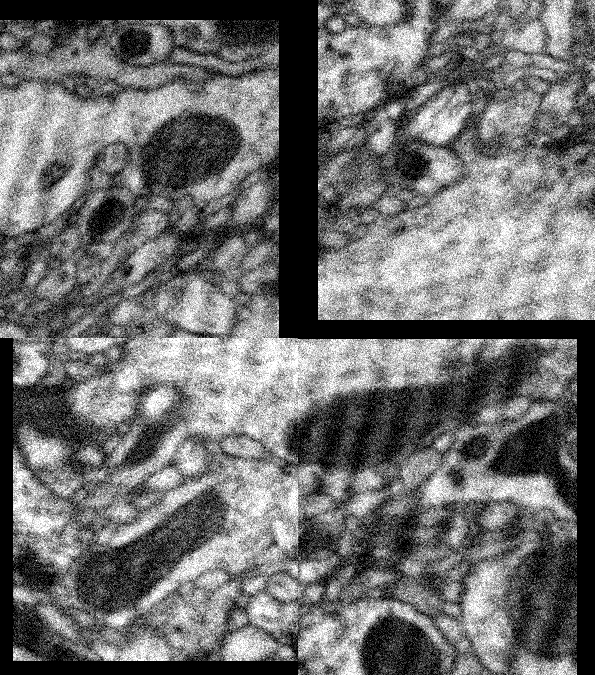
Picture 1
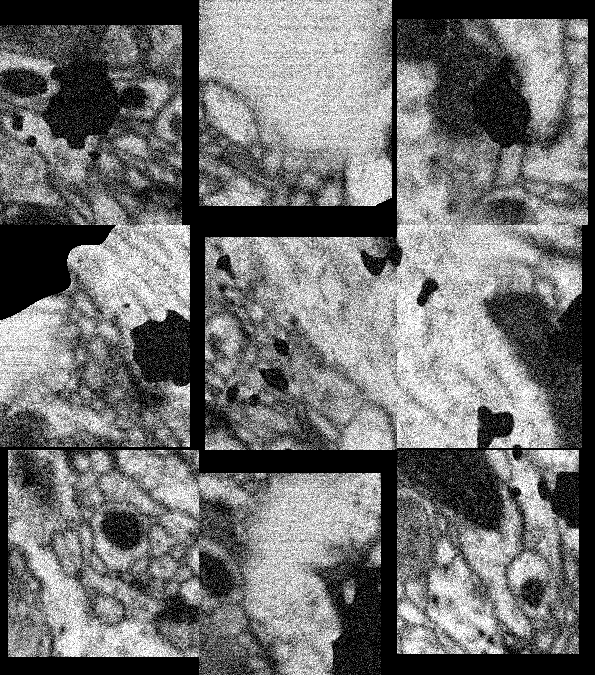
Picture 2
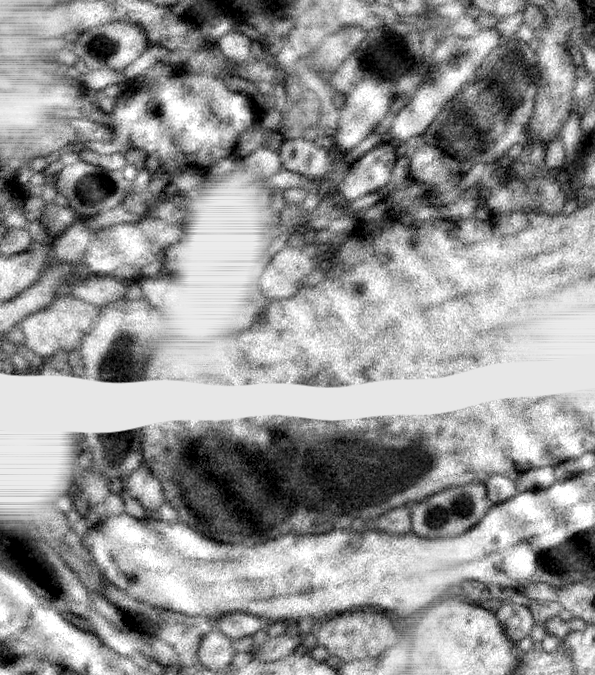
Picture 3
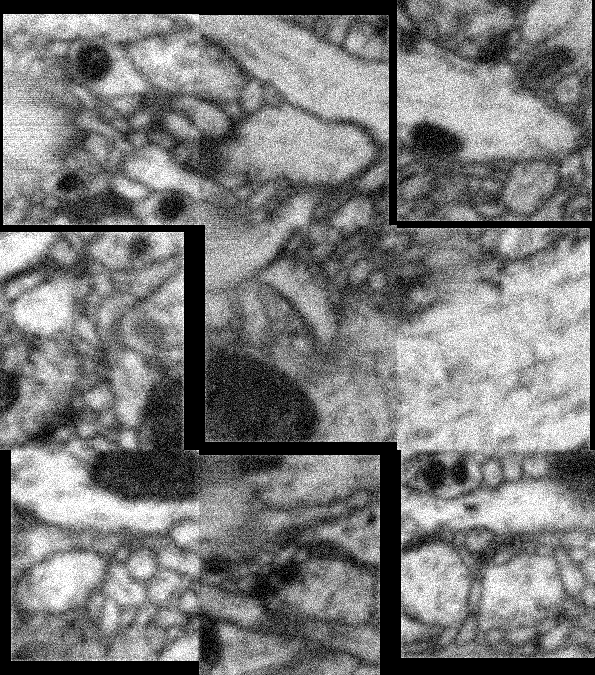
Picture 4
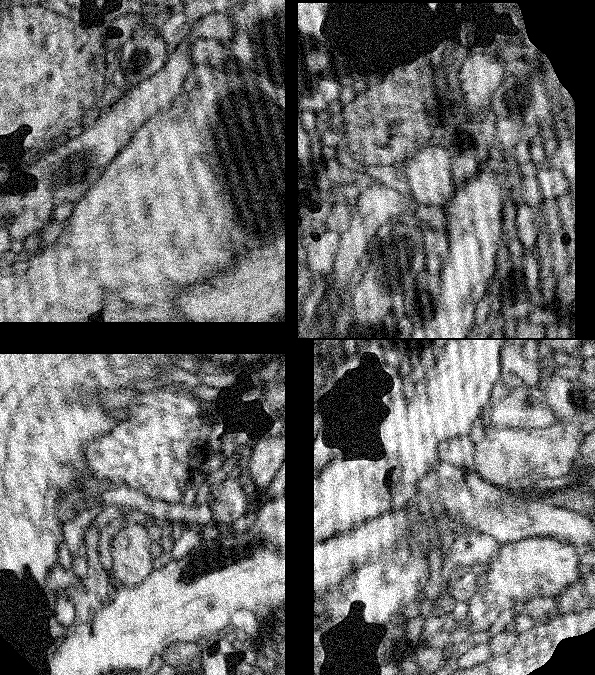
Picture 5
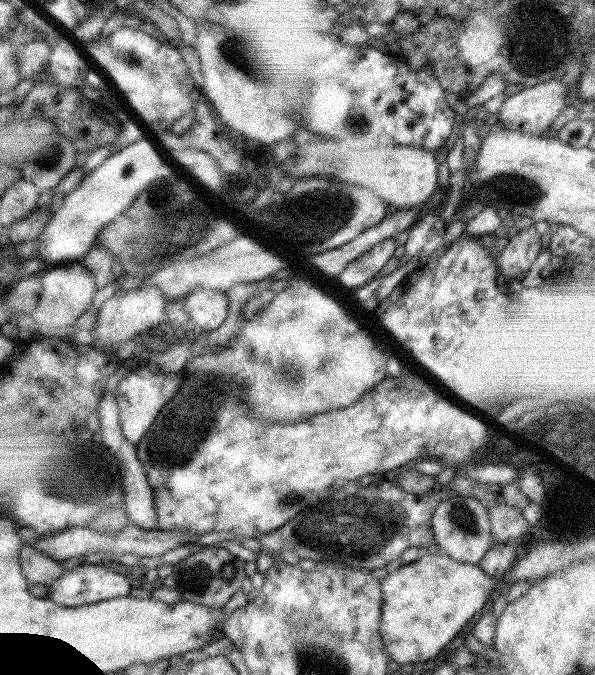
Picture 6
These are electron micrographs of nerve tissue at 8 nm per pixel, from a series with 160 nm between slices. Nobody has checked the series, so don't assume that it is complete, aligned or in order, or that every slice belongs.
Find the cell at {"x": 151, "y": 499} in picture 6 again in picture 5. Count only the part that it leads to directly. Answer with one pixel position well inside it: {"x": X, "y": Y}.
{"x": 217, "y": 26}

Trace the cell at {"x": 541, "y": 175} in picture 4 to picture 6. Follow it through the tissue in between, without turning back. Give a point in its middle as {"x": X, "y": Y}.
{"x": 520, "y": 254}

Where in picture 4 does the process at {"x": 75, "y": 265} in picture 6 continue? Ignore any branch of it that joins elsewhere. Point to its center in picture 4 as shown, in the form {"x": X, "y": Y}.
{"x": 49, "y": 310}

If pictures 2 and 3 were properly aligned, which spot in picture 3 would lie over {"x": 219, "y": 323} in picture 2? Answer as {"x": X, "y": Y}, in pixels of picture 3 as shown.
{"x": 351, "y": 194}

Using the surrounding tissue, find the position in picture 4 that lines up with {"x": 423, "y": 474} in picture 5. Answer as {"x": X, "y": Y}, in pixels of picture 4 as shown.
{"x": 286, "y": 113}

